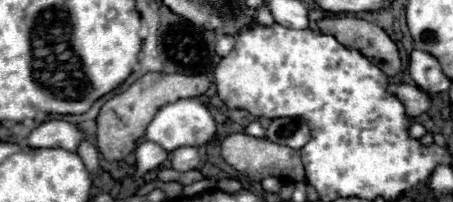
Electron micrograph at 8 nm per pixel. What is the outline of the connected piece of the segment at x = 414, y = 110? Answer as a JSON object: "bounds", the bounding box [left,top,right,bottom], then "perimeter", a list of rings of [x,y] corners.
{"bounds":[388,84,430,118],"perimeter":[[[388,84],[388,92],[394,94],[406,108],[408,118],[416,118],[430,108],[430,98],[412,84]]]}

